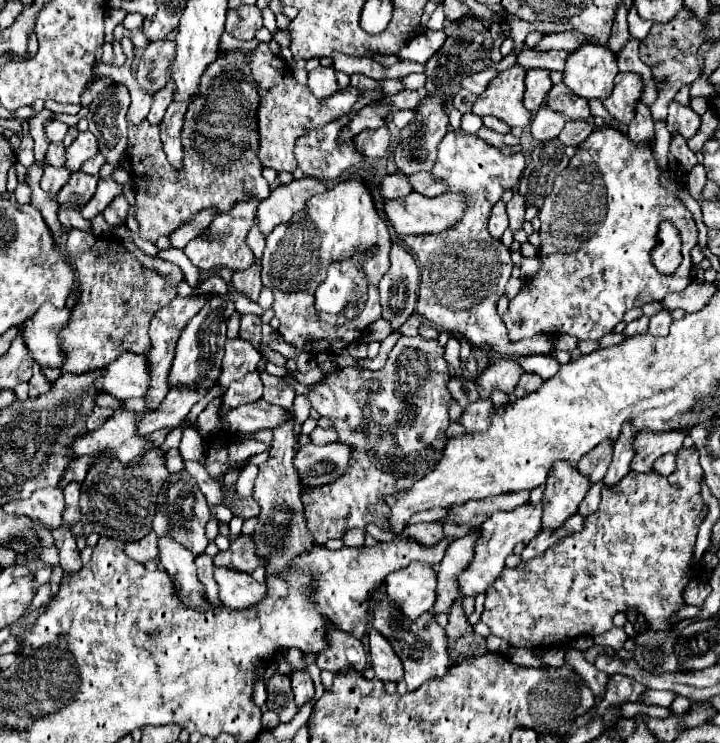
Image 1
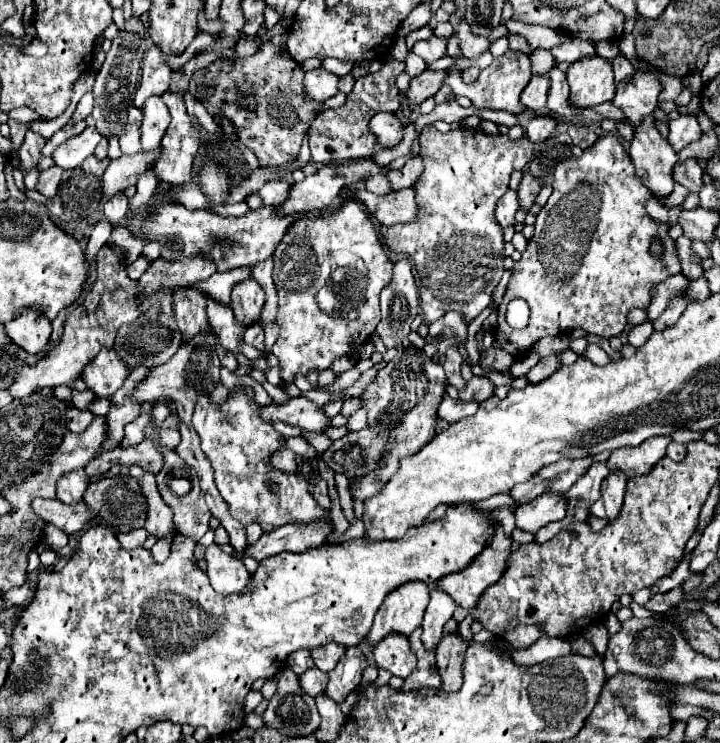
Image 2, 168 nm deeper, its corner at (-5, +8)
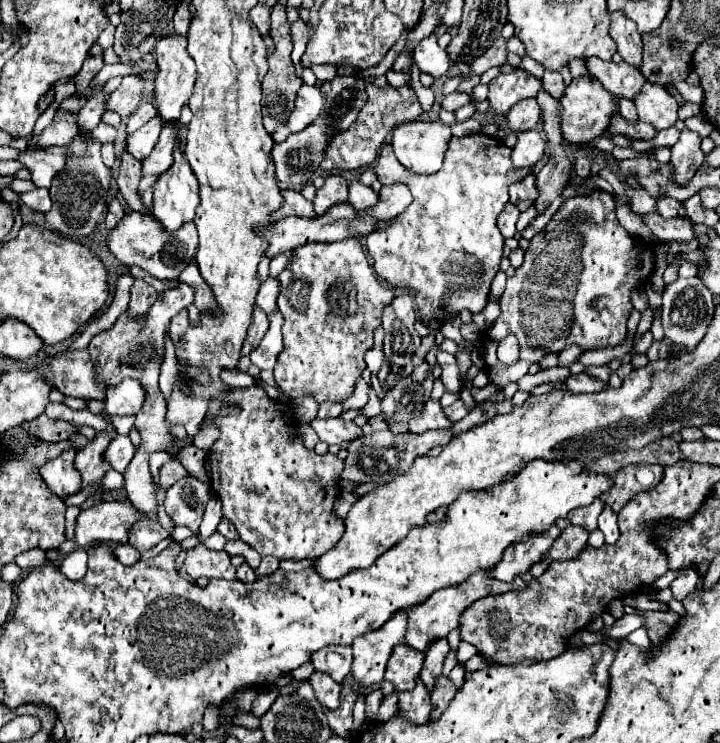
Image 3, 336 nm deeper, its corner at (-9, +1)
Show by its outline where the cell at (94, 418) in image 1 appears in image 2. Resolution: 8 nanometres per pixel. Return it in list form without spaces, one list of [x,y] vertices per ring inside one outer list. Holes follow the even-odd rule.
[[[70,408],[66,412],[66,424],[70,428],[70,432],[84,432],[84,428],[88,428],[88,424],[92,424],[96,416],[90,410],[78,410],[78,408]]]

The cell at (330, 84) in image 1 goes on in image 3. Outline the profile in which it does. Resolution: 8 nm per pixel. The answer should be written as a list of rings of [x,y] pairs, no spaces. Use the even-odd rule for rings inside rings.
[[[302,85],[296,97],[296,105],[290,111],[286,123],[282,127],[276,127],[276,131],[272,133],[274,141],[282,143],[284,139],[288,139],[288,135],[308,127],[320,115],[322,105],[324,105],[324,95],[320,93],[320,89],[314,85]]]

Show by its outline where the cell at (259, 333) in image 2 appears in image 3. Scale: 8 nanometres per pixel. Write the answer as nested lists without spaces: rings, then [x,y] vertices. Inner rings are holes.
[[[270,313],[268,321],[270,321],[270,327],[268,327],[260,347],[250,353],[250,361],[258,369],[274,369],[276,359],[282,351],[282,323],[284,323],[284,319],[280,313]]]

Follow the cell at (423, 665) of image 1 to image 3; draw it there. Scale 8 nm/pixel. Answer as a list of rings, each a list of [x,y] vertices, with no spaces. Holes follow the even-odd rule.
[[[416,683],[416,687],[412,691],[400,693],[400,715],[404,715],[404,719],[408,719],[410,723],[428,723],[430,711],[432,711],[432,703],[430,703],[430,695],[424,689],[424,683]]]

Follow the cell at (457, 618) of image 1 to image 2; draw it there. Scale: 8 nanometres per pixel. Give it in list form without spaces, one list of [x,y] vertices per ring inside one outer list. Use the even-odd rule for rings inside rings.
[[[456,632],[442,636],[440,644],[436,646],[436,662],[442,674],[442,688],[448,692],[460,690],[462,684],[462,662],[466,652],[466,640]]]

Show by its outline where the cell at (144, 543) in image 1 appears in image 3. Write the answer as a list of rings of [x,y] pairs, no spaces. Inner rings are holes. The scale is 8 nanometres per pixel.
[[[126,543],[126,545],[114,545],[114,555],[124,565],[134,565],[140,559],[140,553],[130,543]]]

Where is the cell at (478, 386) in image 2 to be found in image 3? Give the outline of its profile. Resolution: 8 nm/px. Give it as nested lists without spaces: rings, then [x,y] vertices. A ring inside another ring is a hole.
[[[456,401],[456,403],[452,403],[450,407],[444,407],[444,415],[446,415],[452,423],[460,421],[466,413],[468,413],[468,411],[466,411],[466,407],[464,407],[462,401]]]

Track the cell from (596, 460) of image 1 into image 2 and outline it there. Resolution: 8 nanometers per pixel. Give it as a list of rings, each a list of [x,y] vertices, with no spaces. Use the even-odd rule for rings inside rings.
[[[594,462],[586,474],[582,474],[576,484],[568,490],[568,510],[566,520],[568,522],[580,522],[586,520],[590,506],[600,498],[600,484],[608,476],[606,462]]]

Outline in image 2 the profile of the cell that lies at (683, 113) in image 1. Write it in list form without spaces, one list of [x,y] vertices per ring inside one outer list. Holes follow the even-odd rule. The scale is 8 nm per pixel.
[[[678,116],[674,120],[670,120],[670,134],[668,134],[668,142],[672,144],[672,148],[676,152],[680,152],[686,144],[698,140],[702,136],[702,130],[698,126],[698,118],[696,116]]]

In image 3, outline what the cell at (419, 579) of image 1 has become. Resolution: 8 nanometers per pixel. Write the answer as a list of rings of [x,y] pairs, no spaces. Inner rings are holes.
[[[398,611],[378,631],[370,631],[366,635],[356,637],[354,641],[356,649],[352,643],[354,655],[348,673],[352,683],[360,687],[374,687],[376,683],[380,683],[394,645],[404,643],[404,633],[406,633],[406,611]]]

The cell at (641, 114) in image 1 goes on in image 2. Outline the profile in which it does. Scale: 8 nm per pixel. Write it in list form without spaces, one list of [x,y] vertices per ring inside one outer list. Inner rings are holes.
[[[646,116],[636,128],[630,142],[630,158],[638,176],[648,176],[646,184],[654,196],[668,196],[674,190],[672,168],[678,154],[656,128],[656,118]]]

